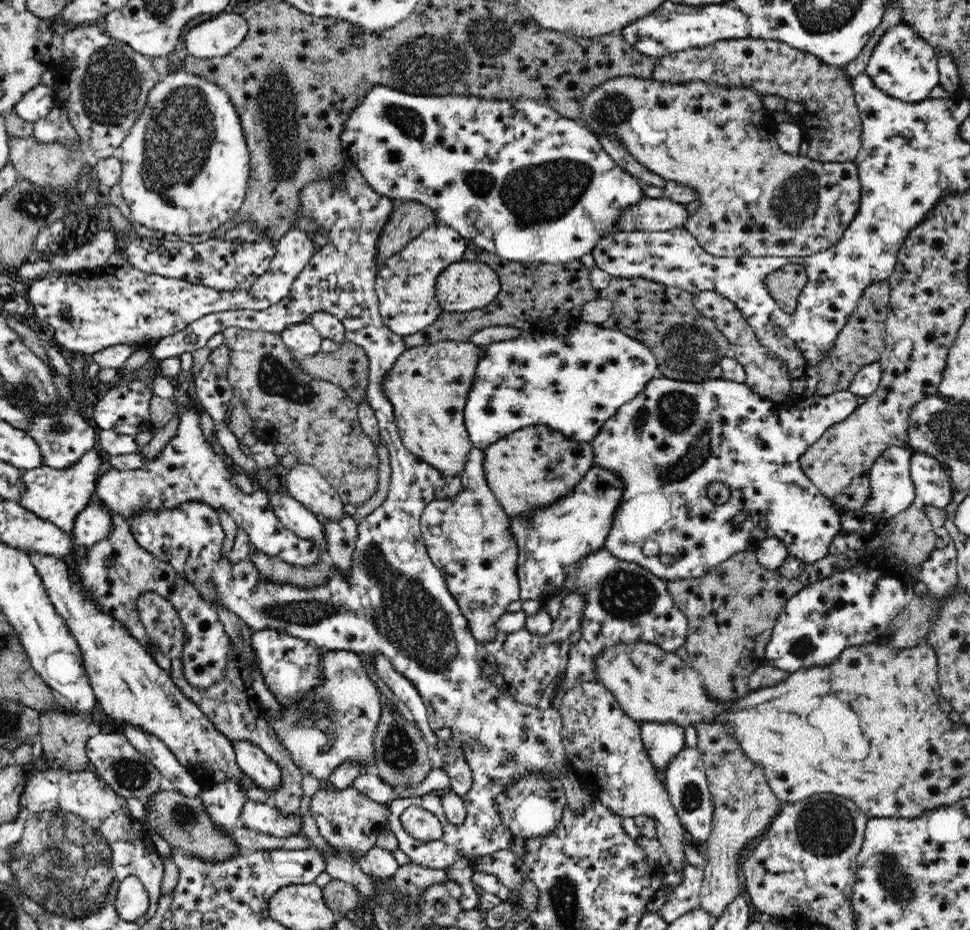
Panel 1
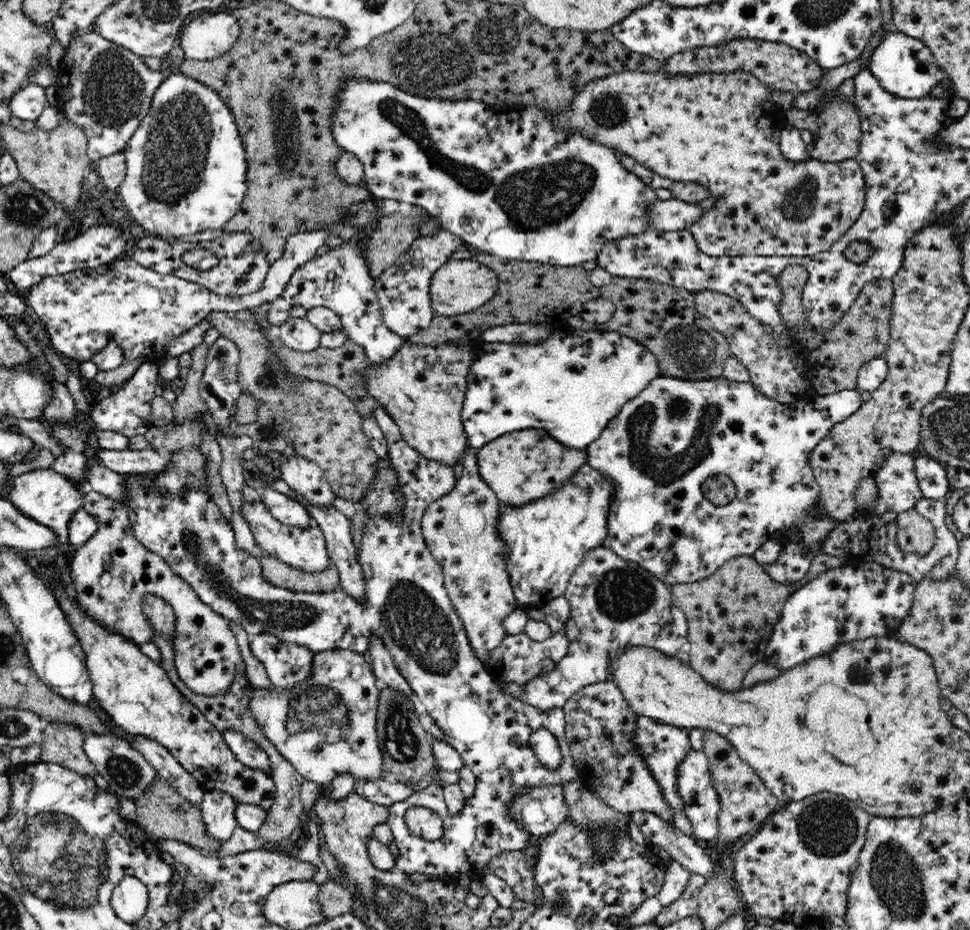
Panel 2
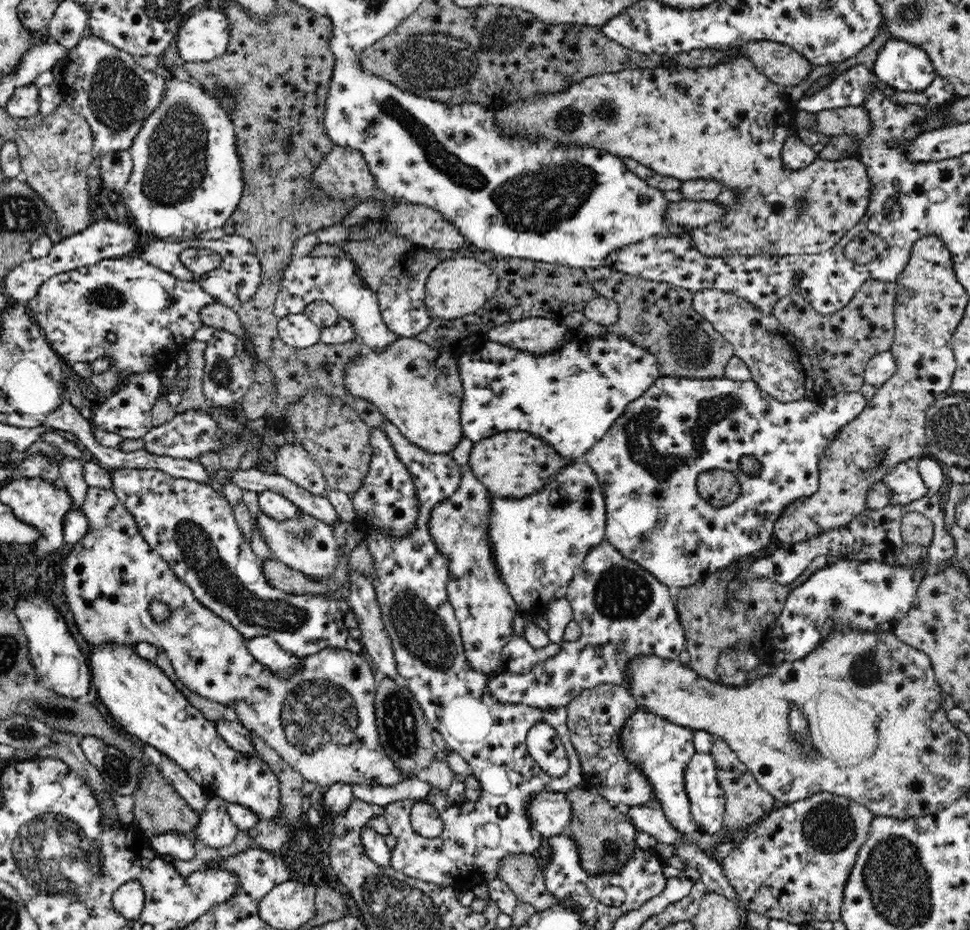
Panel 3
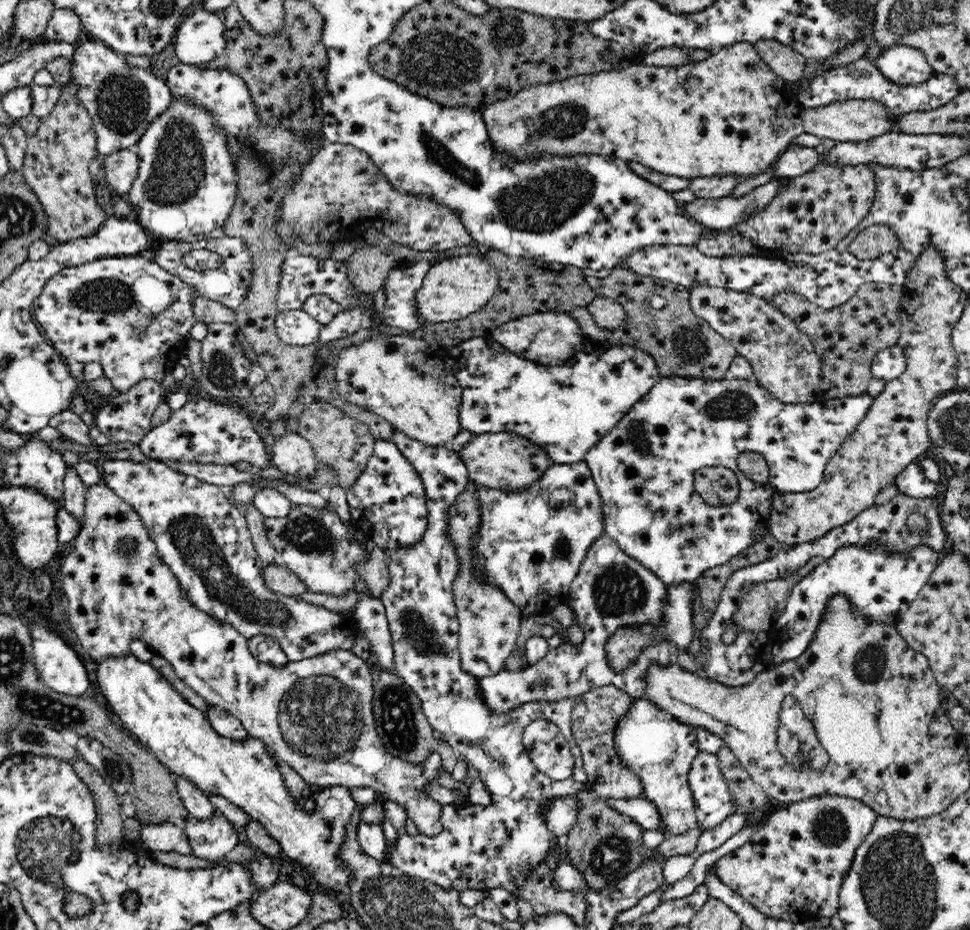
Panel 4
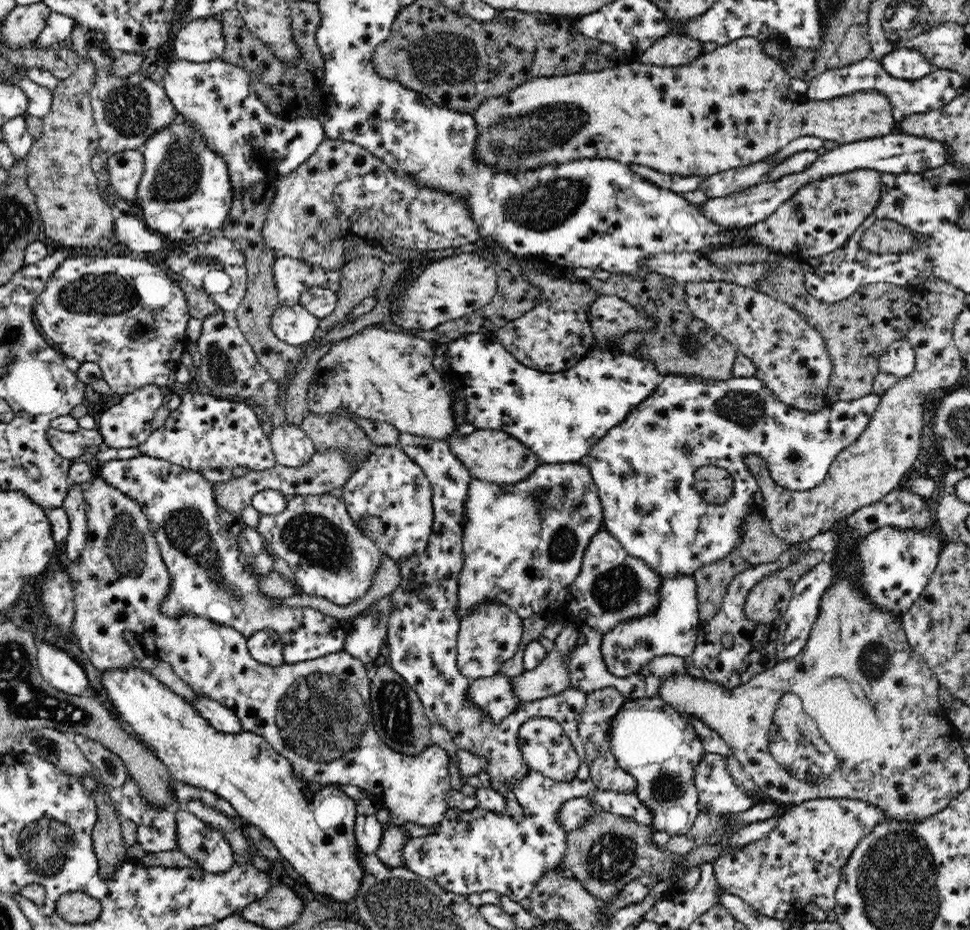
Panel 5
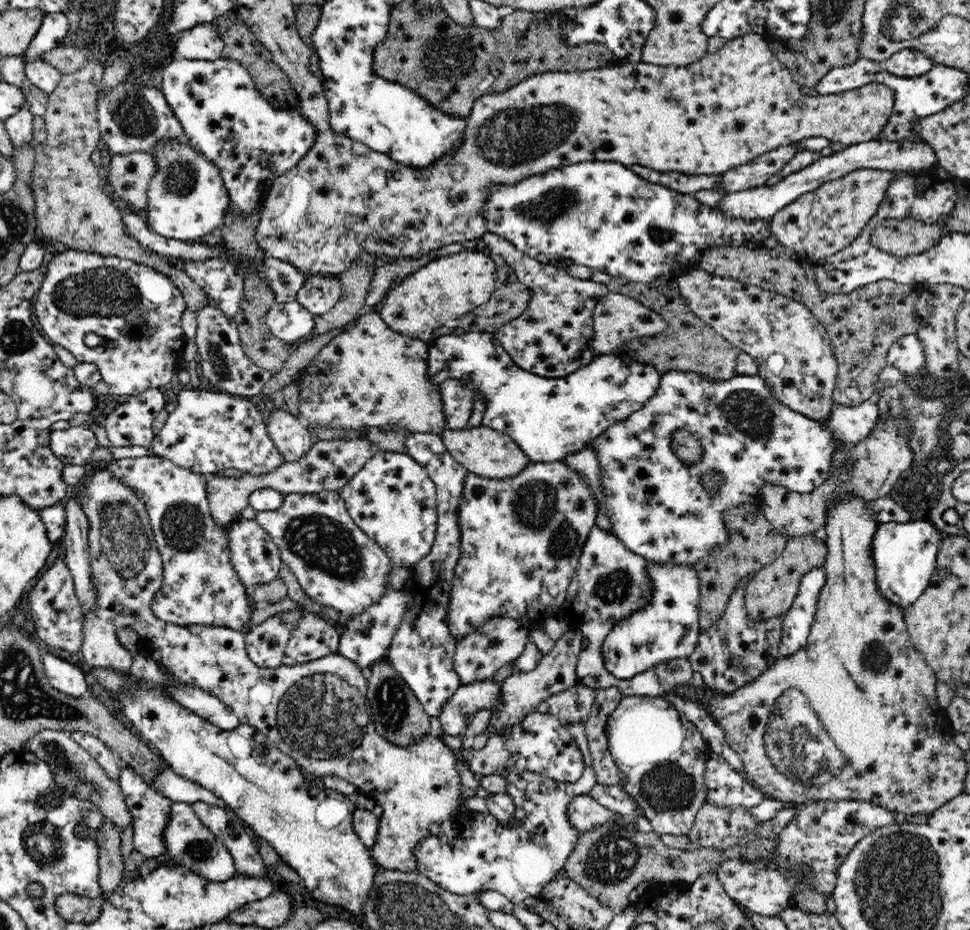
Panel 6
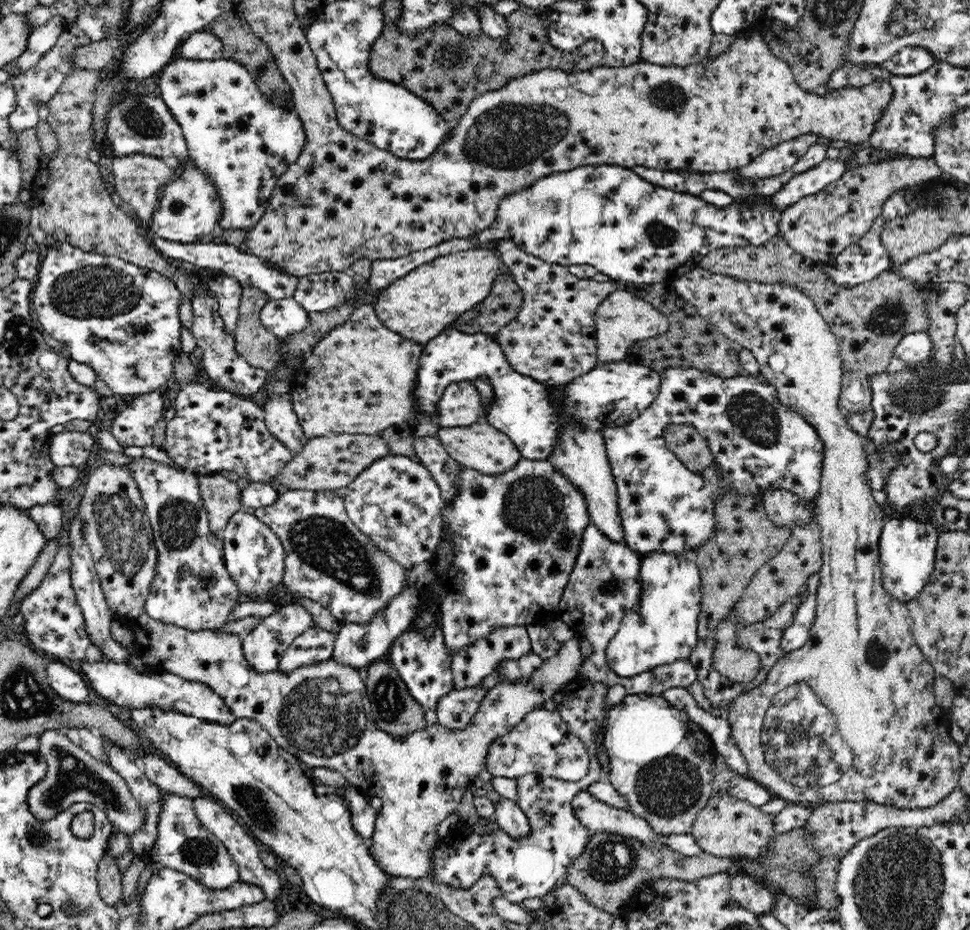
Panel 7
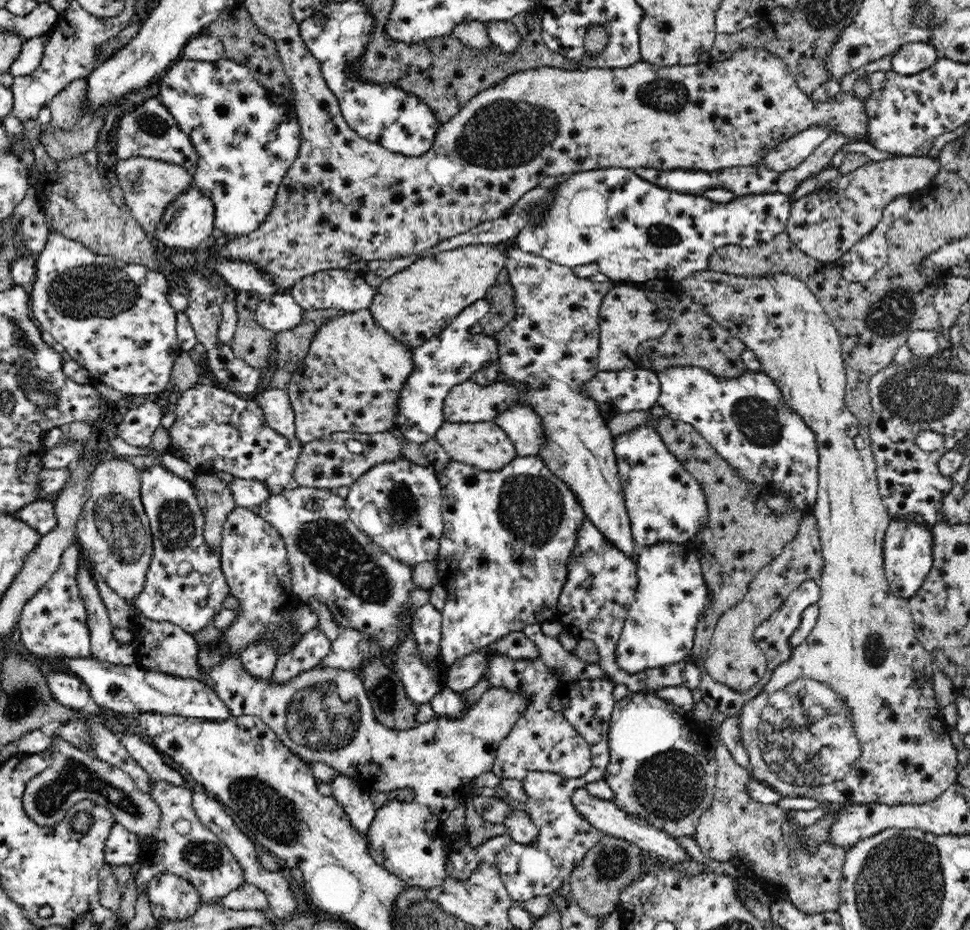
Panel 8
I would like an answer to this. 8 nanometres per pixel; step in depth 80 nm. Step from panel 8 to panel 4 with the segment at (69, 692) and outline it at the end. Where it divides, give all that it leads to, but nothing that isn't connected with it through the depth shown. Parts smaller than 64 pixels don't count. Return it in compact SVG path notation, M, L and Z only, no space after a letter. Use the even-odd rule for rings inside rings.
M34 618L31 641L33 642L35 668L44 685L56 693L66 694L69 697L82 697L91 683L89 672L80 662L80 658L76 656L76 652L48 628L44 618Z

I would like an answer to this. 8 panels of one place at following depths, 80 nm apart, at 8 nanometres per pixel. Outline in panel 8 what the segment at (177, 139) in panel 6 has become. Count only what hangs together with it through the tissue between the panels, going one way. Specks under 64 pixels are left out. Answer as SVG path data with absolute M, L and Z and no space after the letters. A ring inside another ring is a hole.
M193 182L193 186L190 189L184 190L182 195L179 195L172 203L169 203L154 235L170 249L194 251L211 242L215 216L214 203L206 195L202 195L202 190L198 189Z

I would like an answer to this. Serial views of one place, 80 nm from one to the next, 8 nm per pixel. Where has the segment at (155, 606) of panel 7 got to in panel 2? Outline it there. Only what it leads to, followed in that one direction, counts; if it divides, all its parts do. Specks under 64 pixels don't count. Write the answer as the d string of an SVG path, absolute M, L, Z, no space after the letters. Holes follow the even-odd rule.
M380 404L375 406L374 417L384 433L388 446L390 462L392 465L394 465L394 471L396 471L395 492L401 496L401 500L403 501L401 502L401 509L397 513L392 513L391 515L376 514L376 516L372 516L372 518L367 518L367 522L363 527L363 534L362 538L359 539L358 550L358 564L361 570L361 580L363 580L363 597L361 599L360 597L350 595L346 590L344 592L342 592L342 590L332 590L332 592L292 592L286 588L272 586L272 584L270 584L262 576L260 558L254 557L251 554L251 551L244 552L244 550L240 549L240 547L236 545L236 539L234 539L234 531L231 521L228 521L224 517L224 514L220 512L220 508L218 508L216 503L214 503L214 499L206 496L206 493L201 492L201 490L186 490L186 494L182 494L182 496L170 496L170 498L157 496L157 494L153 494L153 492L152 494L147 494L147 492L143 490L143 486L141 486L143 480L141 480L141 476L139 476L140 473L128 474L126 483L128 483L128 489L130 489L130 502L126 504L126 508L129 514L130 526L138 541L142 542L142 545L144 545L146 549L155 552L158 554L158 556L162 557L163 560L171 566L171 569L180 578L182 578L182 580L185 580L191 587L193 587L195 593L202 602L205 602L208 606L213 607L213 609L217 611L218 614L221 614L225 619L231 620L236 624L240 624L243 630L245 630L250 636L264 633L274 634L276 637L278 637L278 639L280 639L280 641L284 641L288 644L289 642L301 643L302 646L310 648L310 651L316 652L326 650L350 650L357 653L363 653L371 646L370 638L371 640L382 640L382 644L386 646L387 652L391 655L395 666L398 668L398 673L402 674L402 677L406 679L408 685L410 685L410 689L412 689L420 701L424 703L424 706L426 706L426 712L428 712L428 715L434 720L436 726L438 726L442 730L442 733L444 733L443 735L446 737L445 741L459 752L465 766L474 773L476 781L474 795L466 799L464 808L457 815L451 815L448 812L448 808L444 801L443 788L434 783L429 785L427 788L424 788L424 790L415 793L413 796L410 796L410 798L404 800L404 802L396 802L389 806L389 817L387 818L387 823L391 828L392 839L396 842L399 849L399 854L397 857L395 857L396 870L406 874L417 872L418 874L427 876L427 878L432 878L434 880L441 879L444 882L456 880L460 874L468 874L471 881L481 880L484 874L489 873L486 871L486 866L488 866L488 862L490 862L494 856L498 856L500 852L510 850L520 851L524 850L526 846L530 846L531 836L526 832L522 832L522 829L518 828L518 825L514 824L514 820L510 820L510 817L507 816L506 804L510 804L512 798L514 798L514 794L516 794L518 790L522 790L524 786L526 786L526 788L551 786L554 784L562 786L570 782L575 782L579 778L578 767L576 767L574 759L572 759L570 754L570 745L567 744L566 737L563 736L565 732L565 715L563 714L563 710L549 709L542 711L535 706L530 706L521 700L514 699L514 696L504 695L504 693L499 690L499 684L490 677L490 674L487 674L487 670L483 666L483 663L481 660L478 660L477 652L474 651L473 644L469 641L469 637L468 634L466 634L461 617L453 607L453 602L449 599L449 594L447 593L444 584L442 569L440 568L438 561L436 561L436 559L432 556L432 553L430 553L430 549L428 549L428 545L426 545L426 541L422 536L422 525L420 525L420 522L422 520L423 511L426 510L427 506L430 506L431 502L438 500L438 498L442 498L442 496L450 494L450 491L454 488L457 481L456 476L454 475L454 469L450 468L450 465L437 464L437 462L427 460L427 458L423 457L422 454L416 453L414 450L412 450L411 447L407 445L407 442L403 440L399 426L394 422L394 419L389 415L388 411L385 410L384 406L381 406ZM540 729L546 729L548 733L550 733L551 736L554 736L555 740L558 741L558 744L560 745L560 752L562 753L562 764L560 764L560 766L554 767L553 769L552 767L546 767L544 763L540 761L540 757L536 755L536 751L533 750L532 743L529 742L529 738L532 736L532 734L536 733L537 730ZM413 805L426 806L436 812L440 819L442 819L443 834L438 840L424 840L422 837L418 837L409 831L404 816L406 816L406 810Z

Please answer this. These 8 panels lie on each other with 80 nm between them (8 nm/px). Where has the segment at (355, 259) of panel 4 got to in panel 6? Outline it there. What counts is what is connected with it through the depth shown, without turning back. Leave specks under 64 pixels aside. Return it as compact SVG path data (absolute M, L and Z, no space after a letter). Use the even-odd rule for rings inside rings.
M354 262L344 272L337 275L338 279L342 281L340 284L342 294L340 294L339 302L330 312L326 312L322 316L314 314L315 325L308 340L356 320L365 306L374 273L374 263L366 267Z

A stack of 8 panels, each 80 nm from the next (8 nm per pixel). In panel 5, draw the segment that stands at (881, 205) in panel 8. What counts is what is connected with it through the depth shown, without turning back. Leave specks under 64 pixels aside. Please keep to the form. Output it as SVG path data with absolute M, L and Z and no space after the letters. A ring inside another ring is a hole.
M859 169L831 175L799 188L774 214L750 224L743 235L730 244L706 246L700 252L706 255L716 249L754 244L766 245L768 249L792 256L797 254L801 258L818 258L839 250L851 240L862 222L876 209L881 193L882 180L878 170Z

